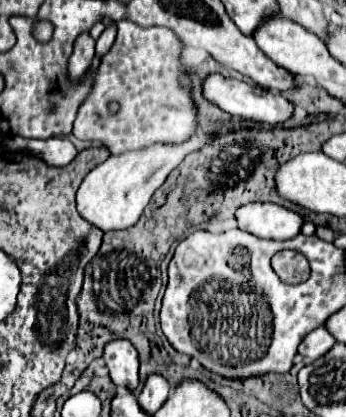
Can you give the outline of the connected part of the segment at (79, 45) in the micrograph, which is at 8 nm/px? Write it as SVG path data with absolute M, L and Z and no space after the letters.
M85 32L75 40L75 48L73 48L73 54L71 54L69 66L67 66L69 80L81 78L87 72L87 68L91 66L93 56L95 56L95 40Z

